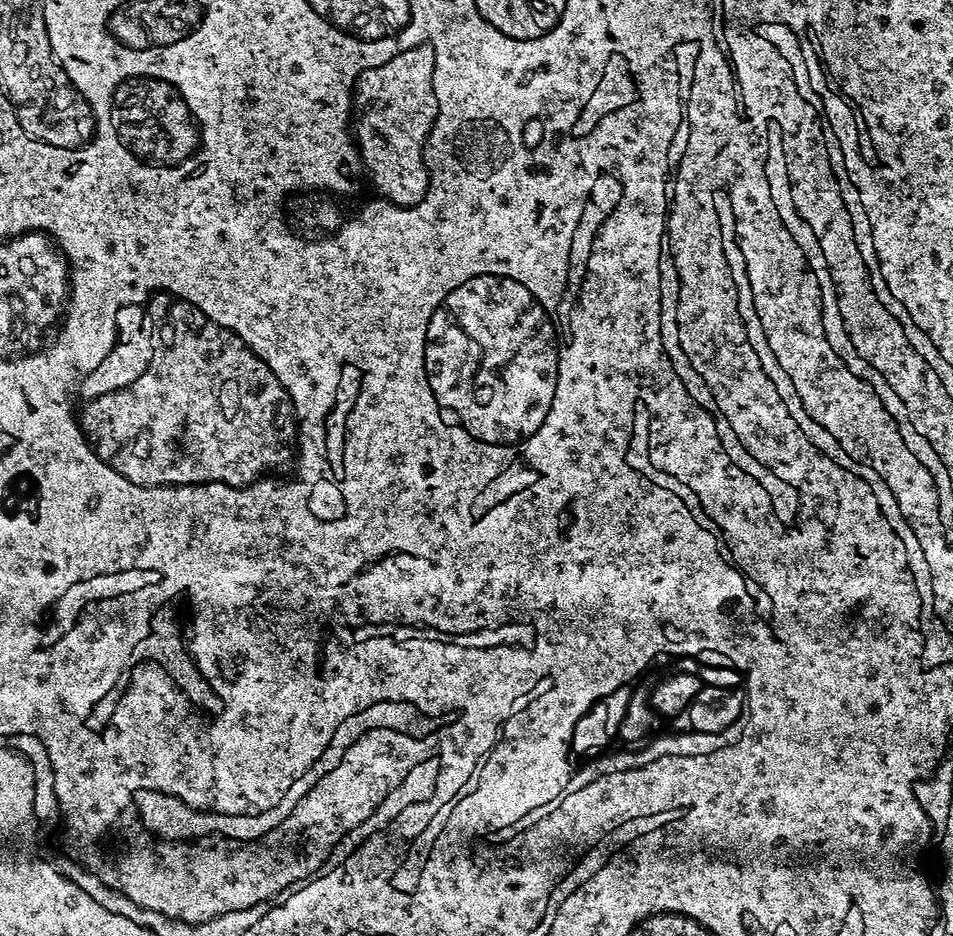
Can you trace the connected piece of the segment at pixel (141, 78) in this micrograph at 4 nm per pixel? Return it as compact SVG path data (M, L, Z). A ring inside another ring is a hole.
M137 72L129 78L122 78L107 95L104 108L116 128L123 153L135 156L146 166L182 166L204 149L202 125L193 103L187 104L182 89L163 75Z

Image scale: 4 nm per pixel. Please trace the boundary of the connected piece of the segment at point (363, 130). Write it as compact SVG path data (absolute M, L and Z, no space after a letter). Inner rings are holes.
M429 43L401 47L394 58L380 64L373 63L357 78L352 93L354 143L362 153L367 179L368 176L372 179L377 197L401 206L414 205L423 198L424 188L408 188L403 166L392 163L396 156L404 160L423 157L424 146L432 133L432 121L437 114L436 55ZM415 55L426 56L426 61L415 58Z

